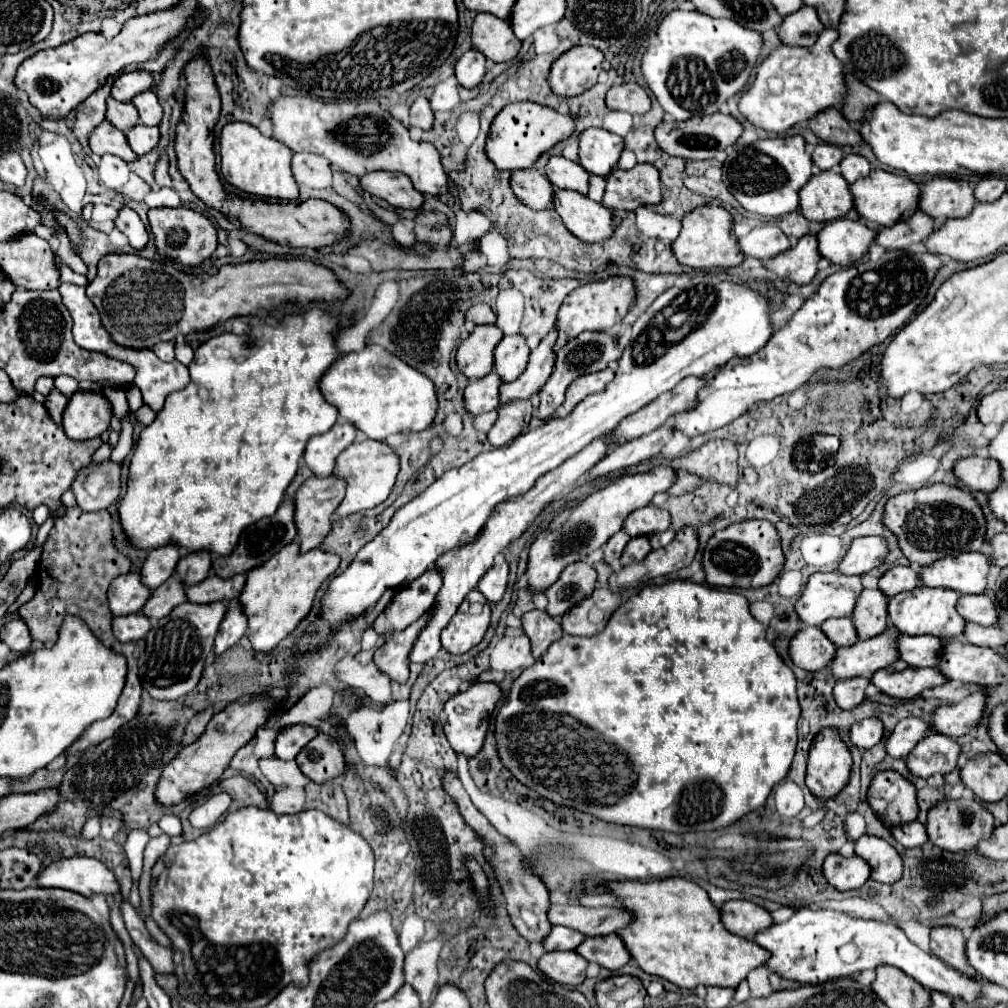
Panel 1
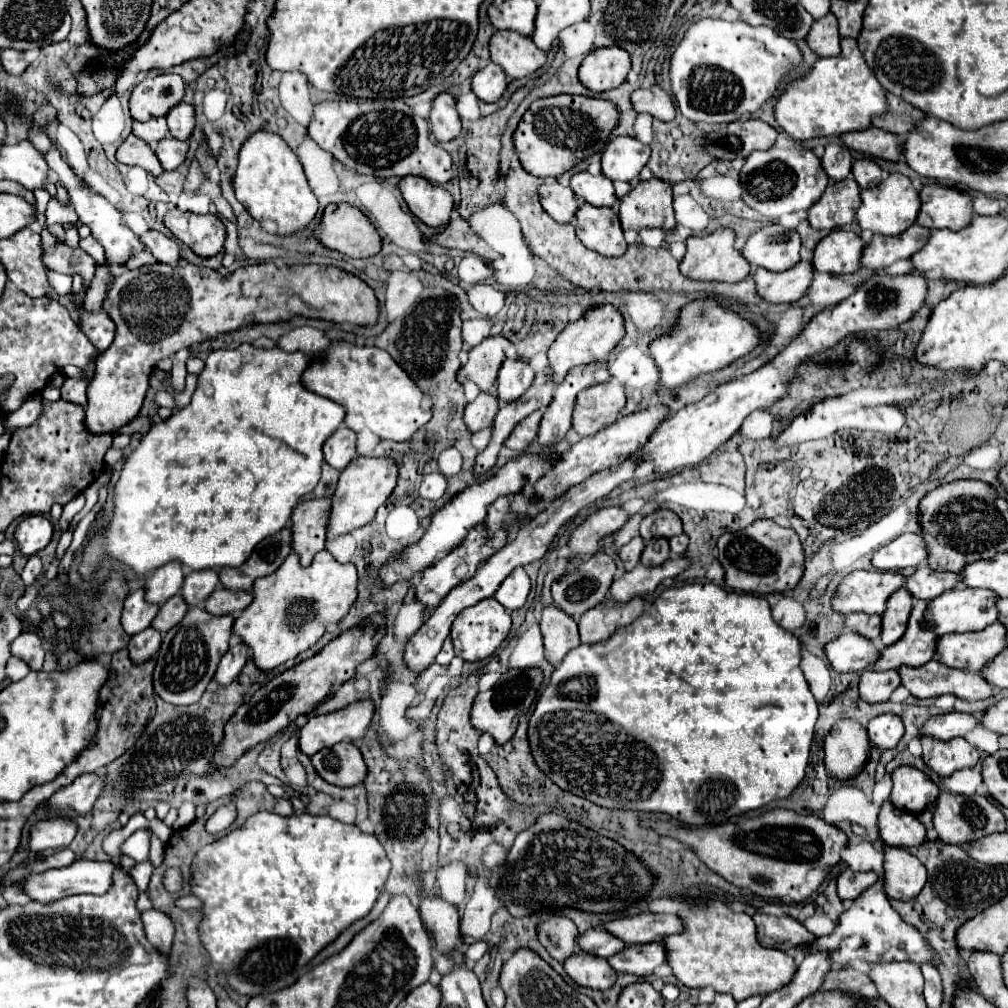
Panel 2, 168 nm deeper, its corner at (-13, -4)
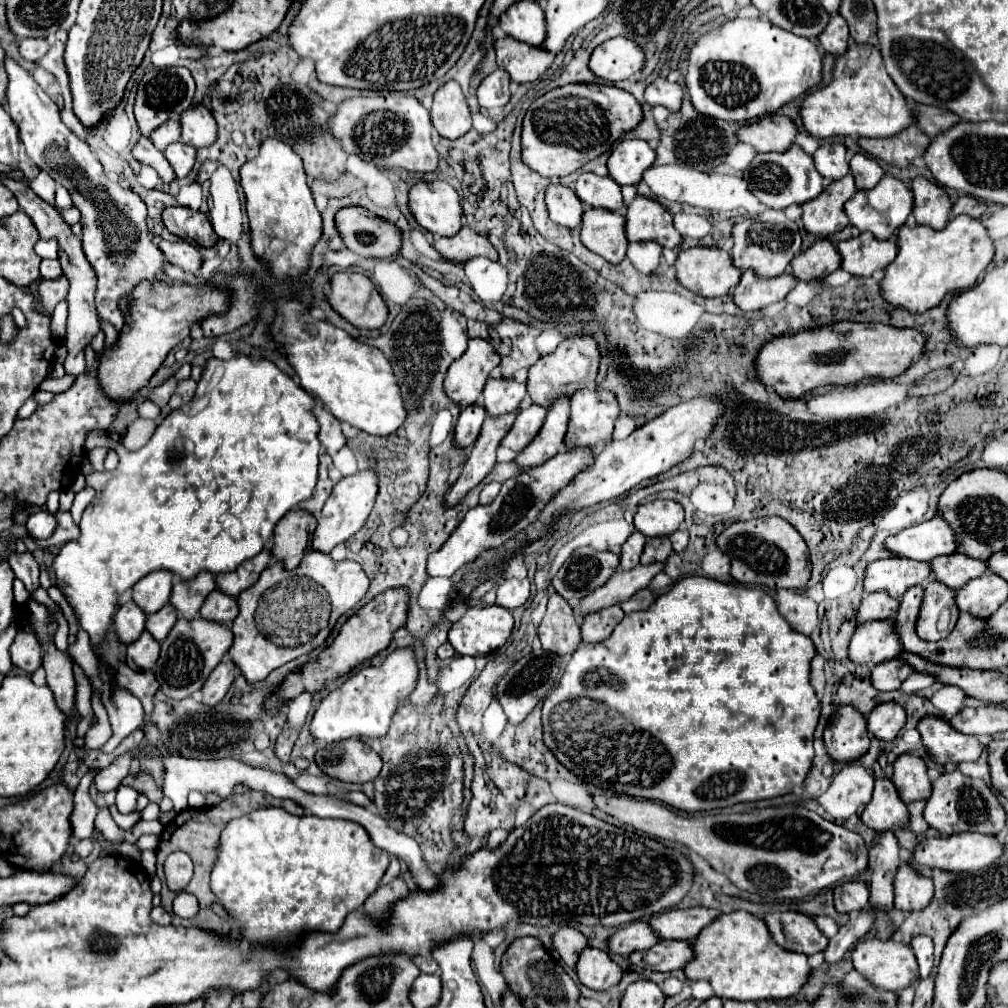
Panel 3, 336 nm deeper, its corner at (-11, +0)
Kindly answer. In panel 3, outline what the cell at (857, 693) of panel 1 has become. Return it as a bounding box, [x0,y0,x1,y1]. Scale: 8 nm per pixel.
[872,659,912,691]

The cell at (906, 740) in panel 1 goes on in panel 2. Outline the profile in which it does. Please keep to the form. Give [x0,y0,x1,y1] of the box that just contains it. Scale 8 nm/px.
[922,711,980,741]

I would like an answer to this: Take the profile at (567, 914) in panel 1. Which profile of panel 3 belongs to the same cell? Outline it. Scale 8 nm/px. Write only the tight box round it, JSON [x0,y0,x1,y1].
[648,909,720,939]

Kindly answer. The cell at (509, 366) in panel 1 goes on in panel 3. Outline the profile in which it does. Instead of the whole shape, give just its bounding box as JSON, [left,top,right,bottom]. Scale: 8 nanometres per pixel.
[484,379,526,417]

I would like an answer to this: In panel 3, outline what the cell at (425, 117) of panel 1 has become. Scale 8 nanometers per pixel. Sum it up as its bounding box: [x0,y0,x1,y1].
[430,81,472,139]

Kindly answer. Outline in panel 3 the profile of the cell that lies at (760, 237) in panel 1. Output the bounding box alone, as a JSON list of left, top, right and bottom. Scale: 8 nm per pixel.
[730,211,800,277]

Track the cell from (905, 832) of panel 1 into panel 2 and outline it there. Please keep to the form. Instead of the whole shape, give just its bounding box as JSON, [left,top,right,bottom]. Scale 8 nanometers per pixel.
[878,799,926,847]

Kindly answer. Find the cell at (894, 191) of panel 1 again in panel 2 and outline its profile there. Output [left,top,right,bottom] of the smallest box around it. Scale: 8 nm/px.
[854,173,920,237]

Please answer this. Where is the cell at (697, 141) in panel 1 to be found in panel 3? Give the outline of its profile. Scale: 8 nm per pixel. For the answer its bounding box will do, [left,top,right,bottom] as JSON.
[736,115,796,153]

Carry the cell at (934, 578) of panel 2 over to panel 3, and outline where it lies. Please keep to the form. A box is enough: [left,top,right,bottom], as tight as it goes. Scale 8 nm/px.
[930,553,988,589]

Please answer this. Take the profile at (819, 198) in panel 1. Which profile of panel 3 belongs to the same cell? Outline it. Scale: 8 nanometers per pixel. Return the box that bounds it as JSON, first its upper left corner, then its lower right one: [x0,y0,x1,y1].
[802,175,856,237]

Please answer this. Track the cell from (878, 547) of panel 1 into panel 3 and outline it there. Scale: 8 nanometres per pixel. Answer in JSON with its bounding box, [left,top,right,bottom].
[884,517,956,561]

